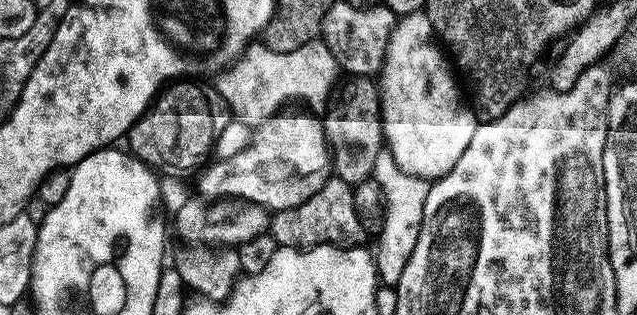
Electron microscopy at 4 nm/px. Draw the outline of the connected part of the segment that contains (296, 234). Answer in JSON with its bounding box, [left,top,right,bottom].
[268,174,367,248]

